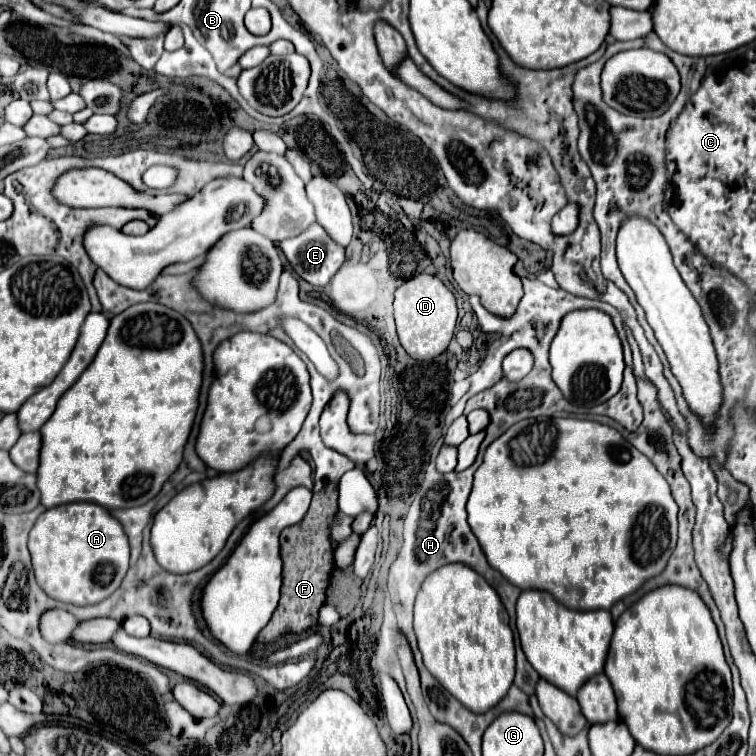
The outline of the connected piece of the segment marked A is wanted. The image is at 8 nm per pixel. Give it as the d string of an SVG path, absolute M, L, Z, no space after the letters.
M74 502L46 510L30 530L32 566L42 590L66 604L88 606L106 600L128 570L128 536L118 520L102 506Z

